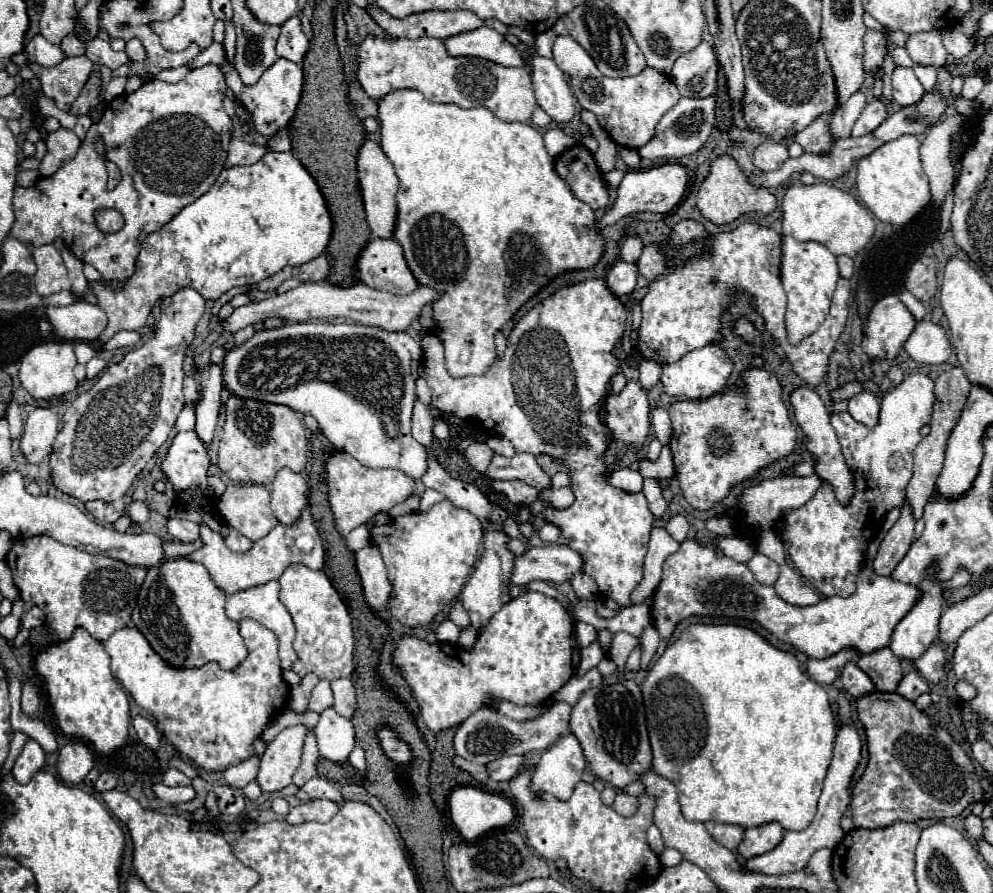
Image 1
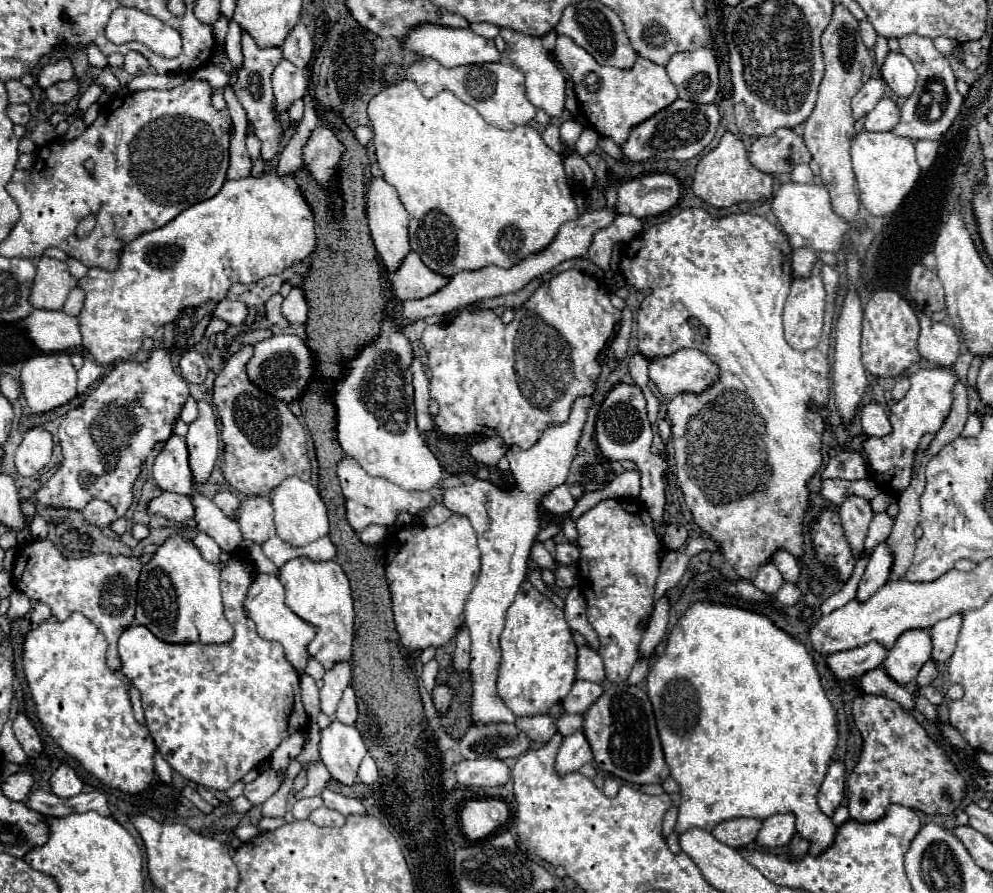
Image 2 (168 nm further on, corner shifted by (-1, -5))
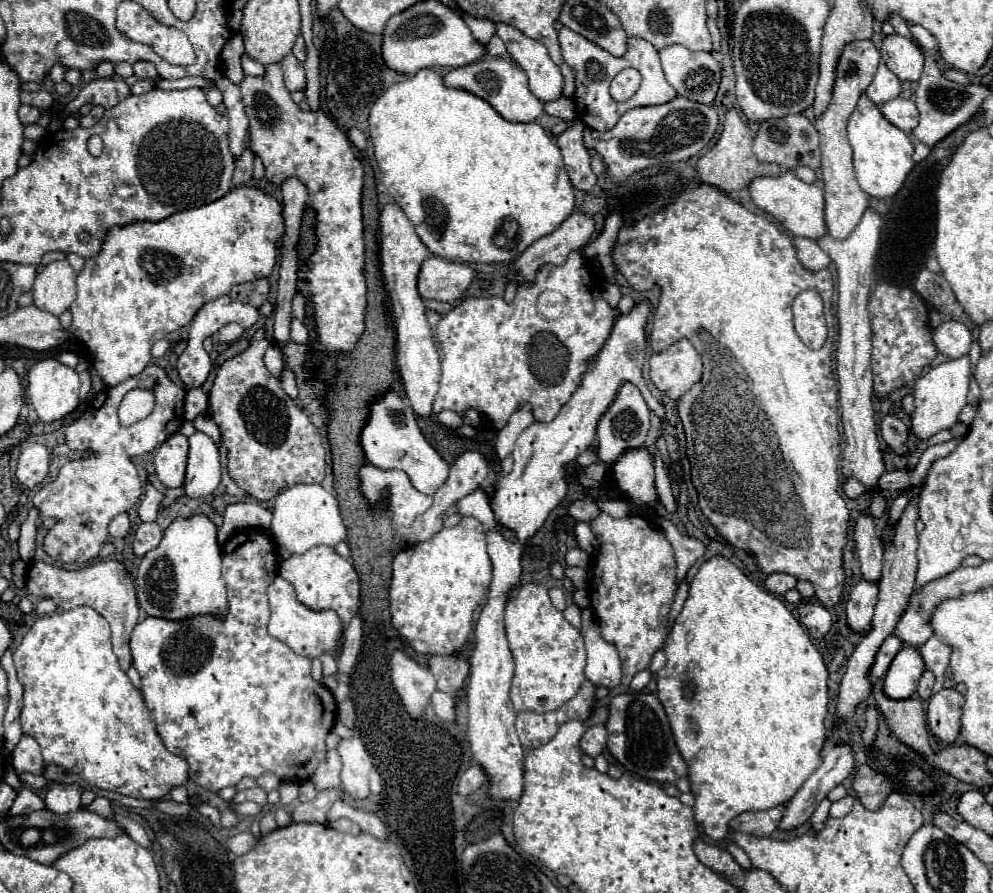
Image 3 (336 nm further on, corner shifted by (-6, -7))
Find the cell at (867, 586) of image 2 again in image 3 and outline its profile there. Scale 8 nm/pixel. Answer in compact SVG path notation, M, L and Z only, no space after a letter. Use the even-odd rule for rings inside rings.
M860 581L846 601L846 621L852 633L862 633L874 615L874 605L878 599L878 585Z

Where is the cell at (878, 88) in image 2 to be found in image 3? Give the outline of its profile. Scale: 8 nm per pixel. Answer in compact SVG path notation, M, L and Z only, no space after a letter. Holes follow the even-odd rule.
M880 63L880 67L874 75L874 81L866 89L868 99L874 101L876 105L882 105L882 103L898 97L900 93L902 93L902 81L884 63Z

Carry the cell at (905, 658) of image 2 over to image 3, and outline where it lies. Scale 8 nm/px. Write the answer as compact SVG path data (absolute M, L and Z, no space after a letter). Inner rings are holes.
M912 645L902 647L884 677L886 695L890 695L890 699L910 699L916 691L922 673L924 661L920 657L920 651Z

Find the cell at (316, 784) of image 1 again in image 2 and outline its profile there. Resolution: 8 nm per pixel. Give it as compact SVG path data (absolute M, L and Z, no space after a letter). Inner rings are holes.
M329 789L321 791L321 799L323 799L325 807L335 809L343 815L363 815L365 813L365 807L361 805L359 799L349 799L349 797L343 797L343 795L329 791Z

